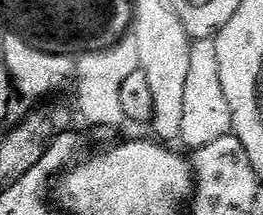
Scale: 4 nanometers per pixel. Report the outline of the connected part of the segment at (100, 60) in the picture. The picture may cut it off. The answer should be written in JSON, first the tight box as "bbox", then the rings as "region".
{"bbox":[74,33,140,129],"region":[[[130,33],[121,39],[117,46],[77,60],[77,76],[74,81],[76,89],[77,112],[95,128],[114,129],[127,122],[121,101],[122,84],[125,79],[140,68],[140,54],[136,37]]]}

